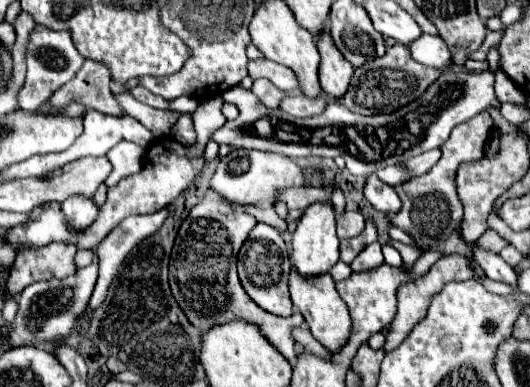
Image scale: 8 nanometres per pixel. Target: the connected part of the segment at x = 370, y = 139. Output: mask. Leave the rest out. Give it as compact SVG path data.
M491 70L481 74L465 72L457 76L451 72L443 72L439 80L433 86L429 86L421 98L391 114L361 116L337 102L331 102L323 114L313 118L295 118L279 108L271 110L263 106L259 98L251 92L231 88L225 92L225 102L235 104L239 108L239 116L231 122L225 122L225 126L221 126L213 134L213 140L217 140L219 144L233 144L237 148L279 152L289 158L343 156L347 162L347 170L351 174L369 176L379 168L403 162L425 150L441 148L441 144L447 140L447 136L457 124L469 120L471 116L479 114L489 106L499 108L501 102L493 92L493 82L495 72Z

